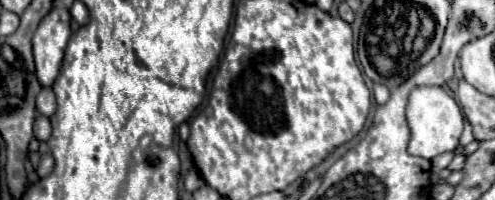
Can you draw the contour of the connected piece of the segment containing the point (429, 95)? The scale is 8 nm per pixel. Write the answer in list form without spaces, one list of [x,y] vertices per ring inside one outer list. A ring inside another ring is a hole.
[[[415,87],[407,103],[407,123],[411,129],[407,151],[423,159],[433,159],[441,153],[455,151],[463,133],[463,113],[455,99],[443,91],[443,87]]]

